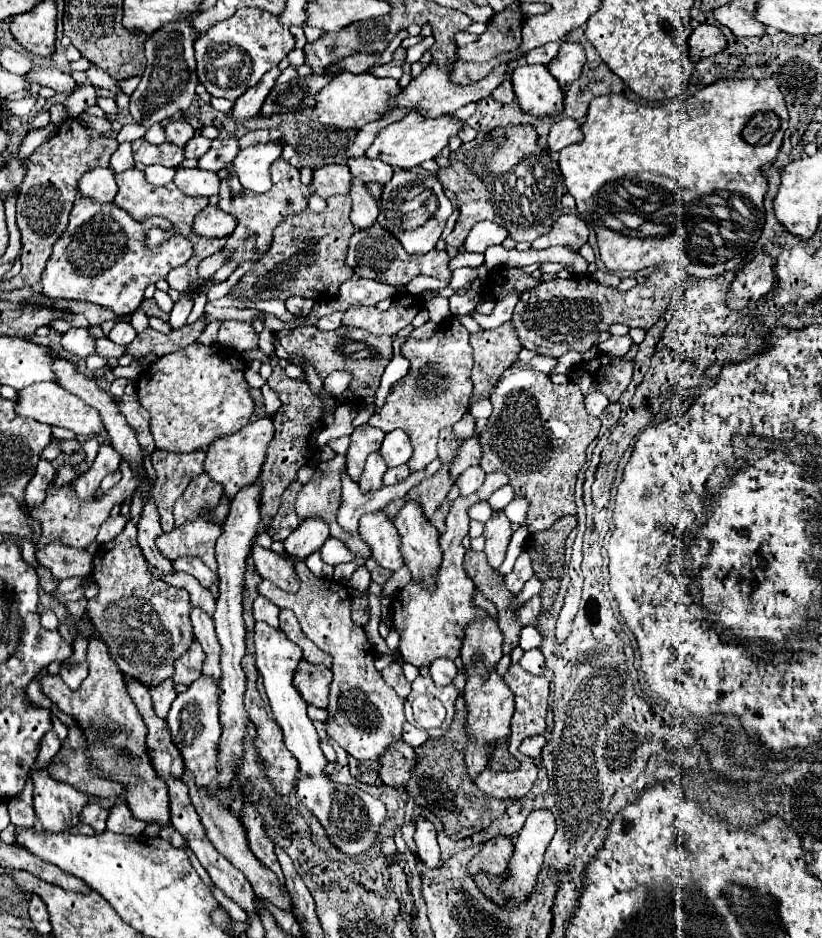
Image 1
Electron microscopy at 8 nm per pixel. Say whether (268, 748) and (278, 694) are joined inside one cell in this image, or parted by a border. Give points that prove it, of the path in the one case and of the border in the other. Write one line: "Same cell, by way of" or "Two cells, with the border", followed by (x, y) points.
Two cells, with the border (272, 715), (283, 730), (287, 749), (297, 758), (299, 773)

